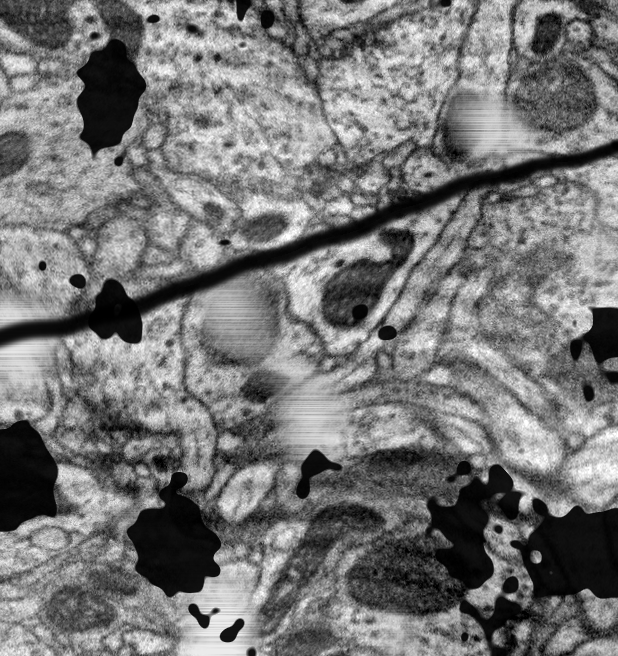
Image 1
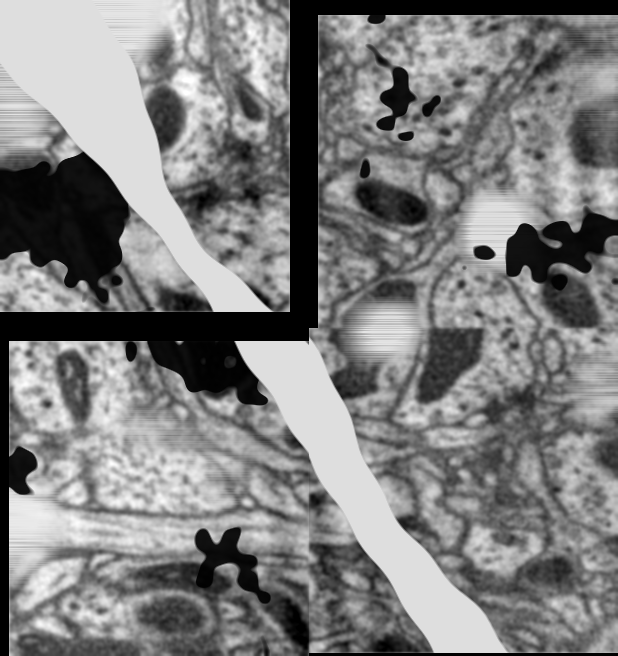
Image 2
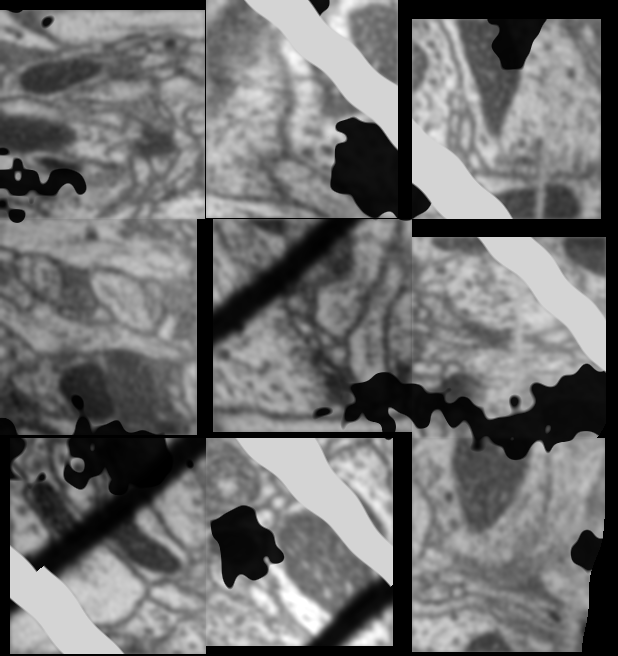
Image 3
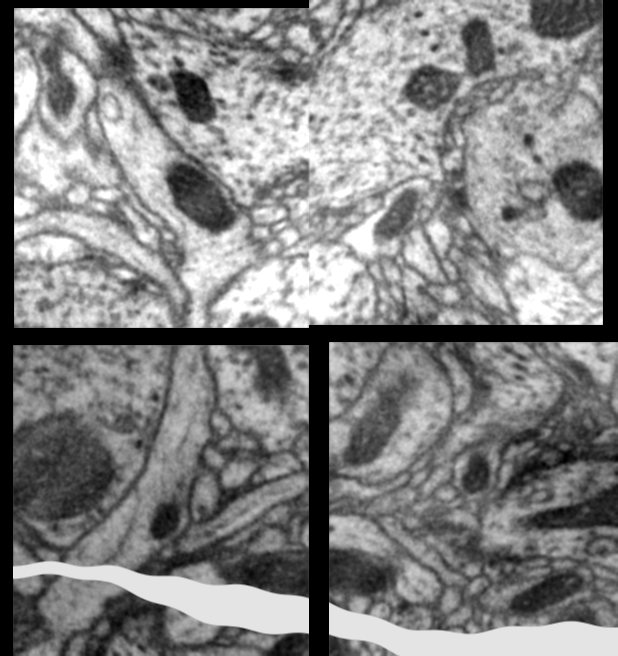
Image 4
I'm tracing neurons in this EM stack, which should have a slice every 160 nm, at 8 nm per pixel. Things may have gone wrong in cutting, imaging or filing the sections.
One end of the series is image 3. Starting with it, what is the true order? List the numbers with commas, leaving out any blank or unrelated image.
3, 2, 1, 4

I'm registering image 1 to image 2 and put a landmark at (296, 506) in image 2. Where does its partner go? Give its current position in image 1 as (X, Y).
(256, 475)

